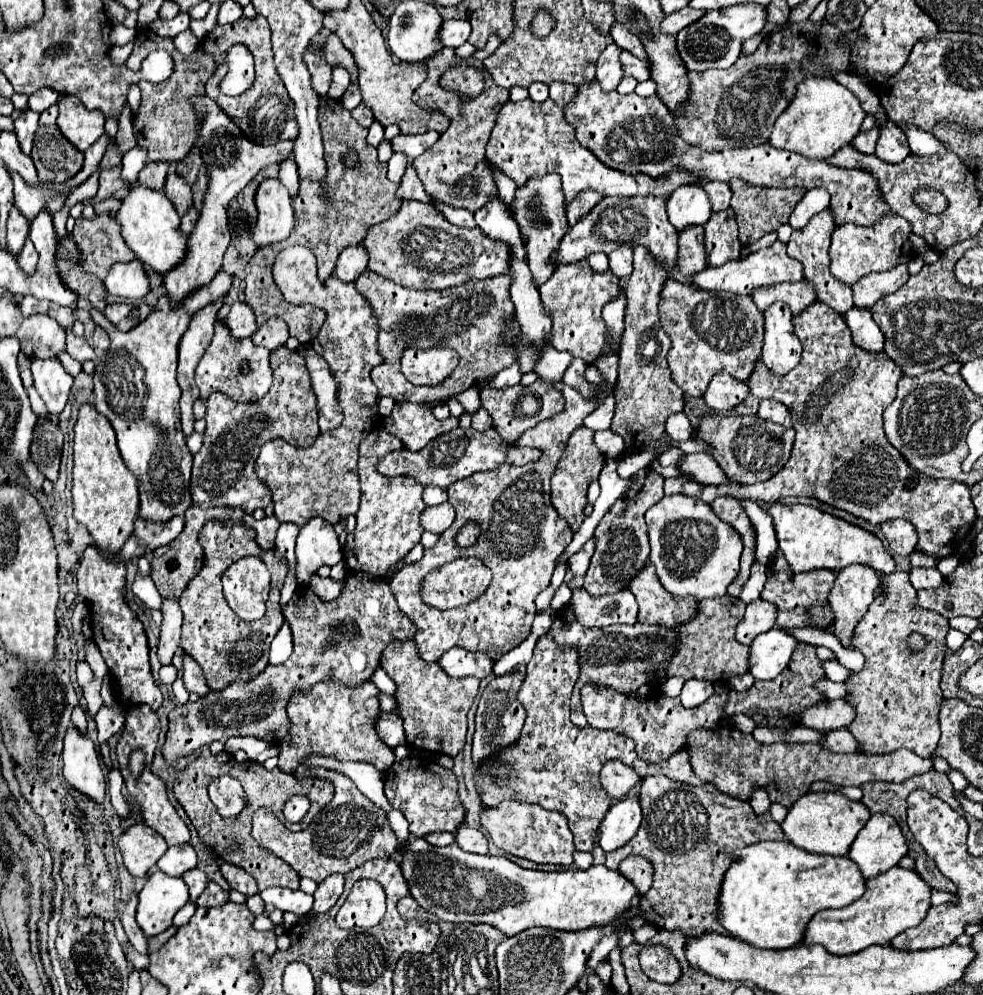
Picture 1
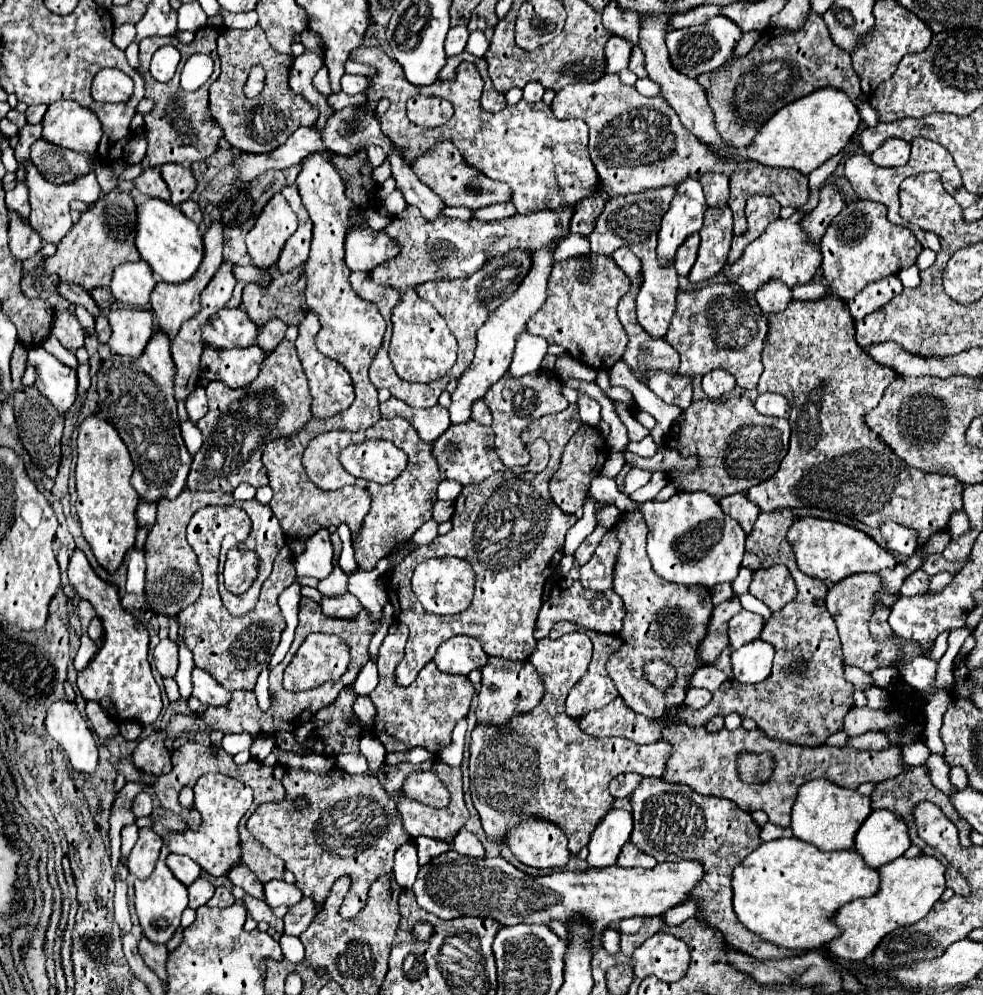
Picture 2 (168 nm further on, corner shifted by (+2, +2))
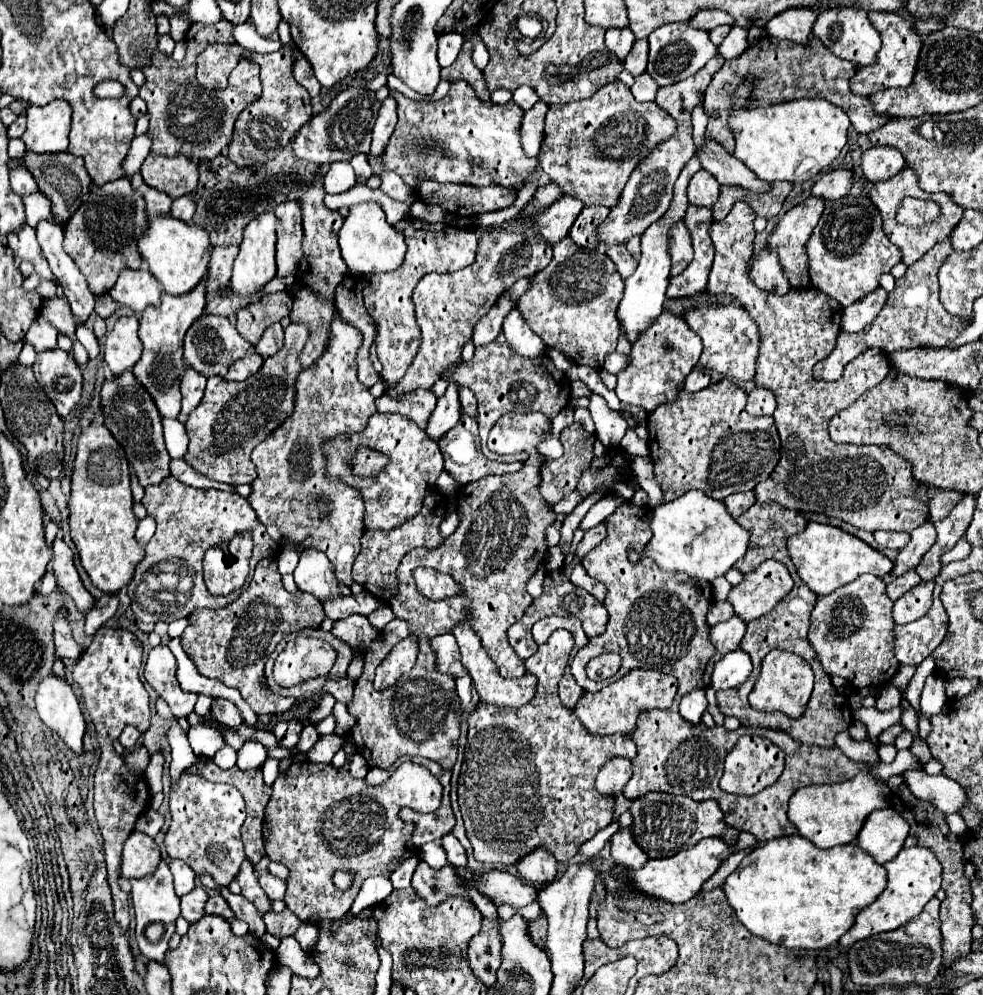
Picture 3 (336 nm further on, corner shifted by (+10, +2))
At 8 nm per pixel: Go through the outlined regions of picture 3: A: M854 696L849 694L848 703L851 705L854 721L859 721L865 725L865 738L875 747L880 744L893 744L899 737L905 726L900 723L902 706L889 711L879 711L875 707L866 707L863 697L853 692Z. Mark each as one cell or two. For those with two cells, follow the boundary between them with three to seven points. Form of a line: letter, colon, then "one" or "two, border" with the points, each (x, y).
A: two, border (899, 723), (893, 723), (878, 736), (880, 743)

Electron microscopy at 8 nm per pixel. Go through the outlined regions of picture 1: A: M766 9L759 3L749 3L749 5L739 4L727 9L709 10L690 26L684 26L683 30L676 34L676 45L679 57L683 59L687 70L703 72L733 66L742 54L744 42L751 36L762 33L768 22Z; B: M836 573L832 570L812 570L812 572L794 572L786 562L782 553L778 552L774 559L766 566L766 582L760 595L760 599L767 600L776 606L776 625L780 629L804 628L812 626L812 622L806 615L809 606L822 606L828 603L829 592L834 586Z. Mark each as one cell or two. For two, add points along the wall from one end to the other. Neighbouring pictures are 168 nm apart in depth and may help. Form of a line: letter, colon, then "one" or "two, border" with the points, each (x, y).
A: one
B: one

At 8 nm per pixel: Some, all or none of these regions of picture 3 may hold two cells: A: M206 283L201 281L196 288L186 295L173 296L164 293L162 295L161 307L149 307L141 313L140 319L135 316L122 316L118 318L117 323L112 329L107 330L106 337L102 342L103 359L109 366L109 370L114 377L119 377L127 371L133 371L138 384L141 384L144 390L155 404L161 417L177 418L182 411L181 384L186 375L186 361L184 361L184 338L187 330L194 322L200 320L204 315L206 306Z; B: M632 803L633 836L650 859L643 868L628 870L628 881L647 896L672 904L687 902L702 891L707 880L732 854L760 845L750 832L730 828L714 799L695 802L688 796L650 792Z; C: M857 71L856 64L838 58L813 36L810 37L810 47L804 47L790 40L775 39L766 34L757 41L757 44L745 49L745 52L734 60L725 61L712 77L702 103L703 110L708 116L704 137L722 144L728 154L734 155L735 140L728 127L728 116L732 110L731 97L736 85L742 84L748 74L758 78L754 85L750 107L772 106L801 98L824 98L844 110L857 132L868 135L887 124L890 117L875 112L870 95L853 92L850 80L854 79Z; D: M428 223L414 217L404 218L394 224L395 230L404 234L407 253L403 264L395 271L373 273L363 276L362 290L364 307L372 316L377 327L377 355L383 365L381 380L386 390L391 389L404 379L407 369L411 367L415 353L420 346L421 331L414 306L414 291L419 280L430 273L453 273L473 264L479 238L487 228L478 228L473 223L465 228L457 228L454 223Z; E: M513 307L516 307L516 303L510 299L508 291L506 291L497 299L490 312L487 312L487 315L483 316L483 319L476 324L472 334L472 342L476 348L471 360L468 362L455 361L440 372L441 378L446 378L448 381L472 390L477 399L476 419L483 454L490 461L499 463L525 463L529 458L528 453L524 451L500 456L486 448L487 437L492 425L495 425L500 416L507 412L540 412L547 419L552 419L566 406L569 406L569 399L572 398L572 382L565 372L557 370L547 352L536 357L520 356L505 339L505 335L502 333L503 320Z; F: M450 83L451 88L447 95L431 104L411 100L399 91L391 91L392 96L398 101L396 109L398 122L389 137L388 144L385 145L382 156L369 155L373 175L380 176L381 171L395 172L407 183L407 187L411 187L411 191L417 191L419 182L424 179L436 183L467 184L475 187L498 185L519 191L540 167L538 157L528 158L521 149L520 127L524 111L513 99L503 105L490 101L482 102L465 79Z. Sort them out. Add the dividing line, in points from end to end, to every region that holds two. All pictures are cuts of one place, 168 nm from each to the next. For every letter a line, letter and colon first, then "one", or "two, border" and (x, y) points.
A: two, border (138, 319), (137, 335), (141, 345), (141, 352), (132, 369)
B: two, border (740, 831), (733, 844), (718, 836), (703, 837), (695, 845), (668, 857), (650, 859)
C: one
D: one
E: two, border (501, 333), (491, 341), (476, 346)
F: one

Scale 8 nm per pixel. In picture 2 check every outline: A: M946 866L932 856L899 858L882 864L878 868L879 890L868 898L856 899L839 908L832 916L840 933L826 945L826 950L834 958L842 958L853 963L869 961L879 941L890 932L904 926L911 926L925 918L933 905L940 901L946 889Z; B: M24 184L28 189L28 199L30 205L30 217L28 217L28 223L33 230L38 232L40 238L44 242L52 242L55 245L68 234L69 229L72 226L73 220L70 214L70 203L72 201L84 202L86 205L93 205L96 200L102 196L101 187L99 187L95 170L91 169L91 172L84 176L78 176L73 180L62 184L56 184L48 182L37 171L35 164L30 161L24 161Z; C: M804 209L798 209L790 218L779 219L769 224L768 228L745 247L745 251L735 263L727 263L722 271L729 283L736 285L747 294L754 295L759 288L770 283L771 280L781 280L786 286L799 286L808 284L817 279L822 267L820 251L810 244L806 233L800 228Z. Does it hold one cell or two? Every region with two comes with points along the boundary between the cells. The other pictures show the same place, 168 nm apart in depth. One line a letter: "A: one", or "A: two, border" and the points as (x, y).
A: one
B: one
C: one

